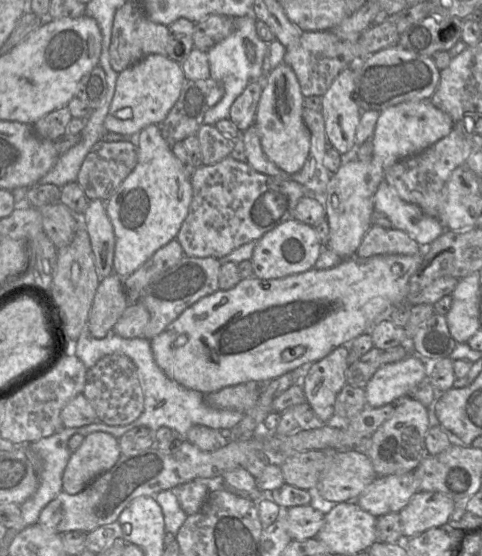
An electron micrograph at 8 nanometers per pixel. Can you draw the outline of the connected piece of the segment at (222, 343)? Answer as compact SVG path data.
M374 255L367 258L353 256L330 269L312 268L302 273L292 274L283 278L260 279L255 276L245 278L228 290L217 290L209 294L190 307L186 308L180 316L169 324L161 333L150 340L152 353L157 365L172 380L184 387L205 394L216 392L228 386L234 386L246 382L268 382L287 372L297 368L307 368L329 355L334 349L349 345L358 336L370 332L370 330L381 319L389 319L389 313L398 305L408 304L407 294L409 292L409 282L422 263L423 255Z

